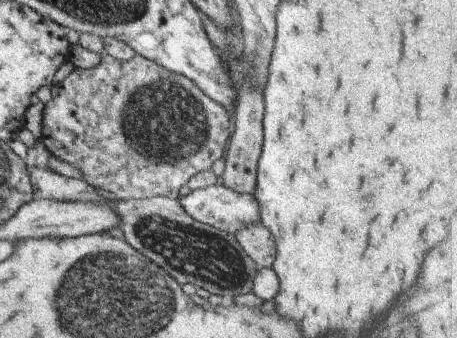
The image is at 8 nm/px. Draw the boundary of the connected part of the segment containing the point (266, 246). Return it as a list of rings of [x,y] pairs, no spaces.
[[[257,224],[239,229],[233,236],[257,269],[267,269],[273,264],[275,258],[274,238],[263,225]]]

